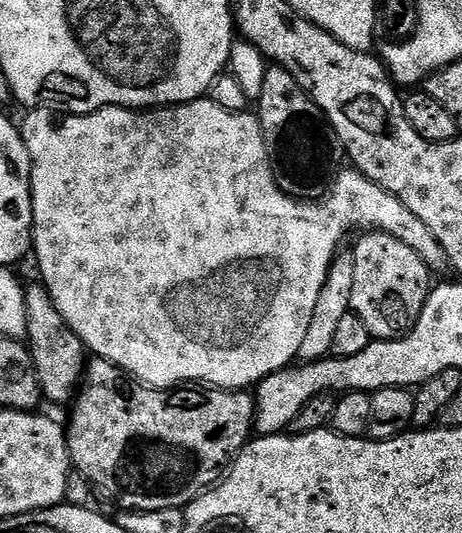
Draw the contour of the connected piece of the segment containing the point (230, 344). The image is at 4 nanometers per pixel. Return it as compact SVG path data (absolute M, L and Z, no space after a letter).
M206 96L197 98L193 102L185 102L181 106L150 108L148 110L131 110L124 106L104 106L101 110L96 110L90 114L66 117L66 122L61 122L58 126L49 119L50 111L48 109L33 108L26 114L29 115L25 119L20 119L19 129L21 131L21 138L25 141L29 159L31 160L31 188L33 189L33 248L31 254L32 257L37 257L37 270L41 273L42 278L40 278L40 281L45 289L49 291L59 316L63 316L63 320L73 329L75 336L79 336L79 340L84 344L86 351L90 355L107 359L111 364L115 364L121 370L124 370L130 378L146 386L152 386L154 390L177 388L182 384L204 384L206 387L218 390L249 390L254 384L262 382L269 374L274 374L294 365L299 358L298 354L300 352L300 345L303 342L303 336L307 334L307 328L310 327L311 316L314 313L315 304L318 303L319 292L321 292L324 286L324 281L327 280L328 270L332 266L333 259L344 247L341 245L344 244L345 237L352 230L357 230L356 232L380 232L395 236L403 244L407 244L412 248L425 261L430 271L437 272L437 270L446 269L445 253L439 242L435 240L431 228L427 228L427 224L423 224L423 220L419 220L419 216L415 216L415 212L410 212L406 206L399 204L399 200L395 200L395 196L391 196L391 192L379 188L379 184L367 180L352 168L342 169L337 177L332 179L328 194L323 198L318 198L316 202L300 202L297 198L284 194L273 179L273 173L269 167L267 148L263 140L263 132L261 131L261 123L258 122L256 113L242 112L240 110L224 110L219 108L219 104L213 102L212 97Z

